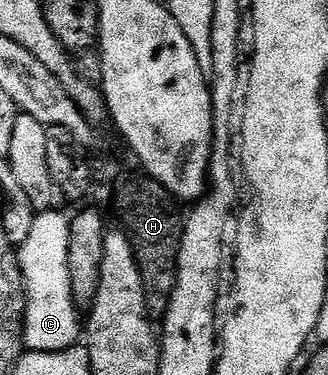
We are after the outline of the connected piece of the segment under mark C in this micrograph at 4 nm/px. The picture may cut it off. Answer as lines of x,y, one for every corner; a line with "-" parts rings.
45,209
36,216
31,225
31,233
19,247
19,275
25,281
25,334
23,343
30,351
61,351
78,346
83,335
83,323
77,320
78,308
71,293
71,273
69,272
69,220
70,216
60,215
54,209

